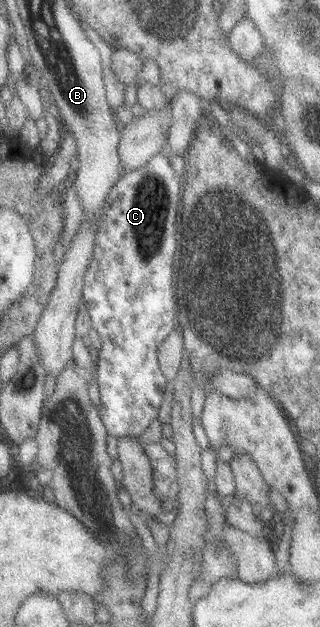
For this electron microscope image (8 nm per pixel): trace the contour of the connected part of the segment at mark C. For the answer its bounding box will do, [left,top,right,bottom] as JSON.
[81,152,183,438]

